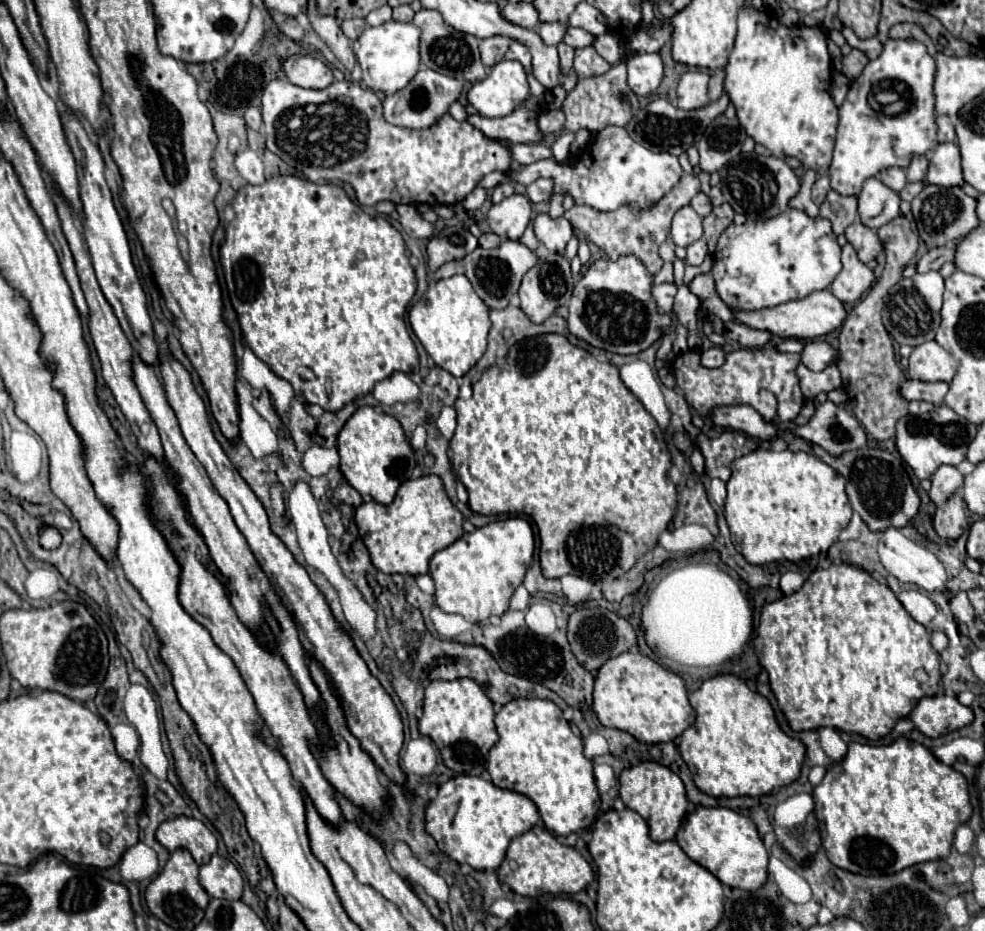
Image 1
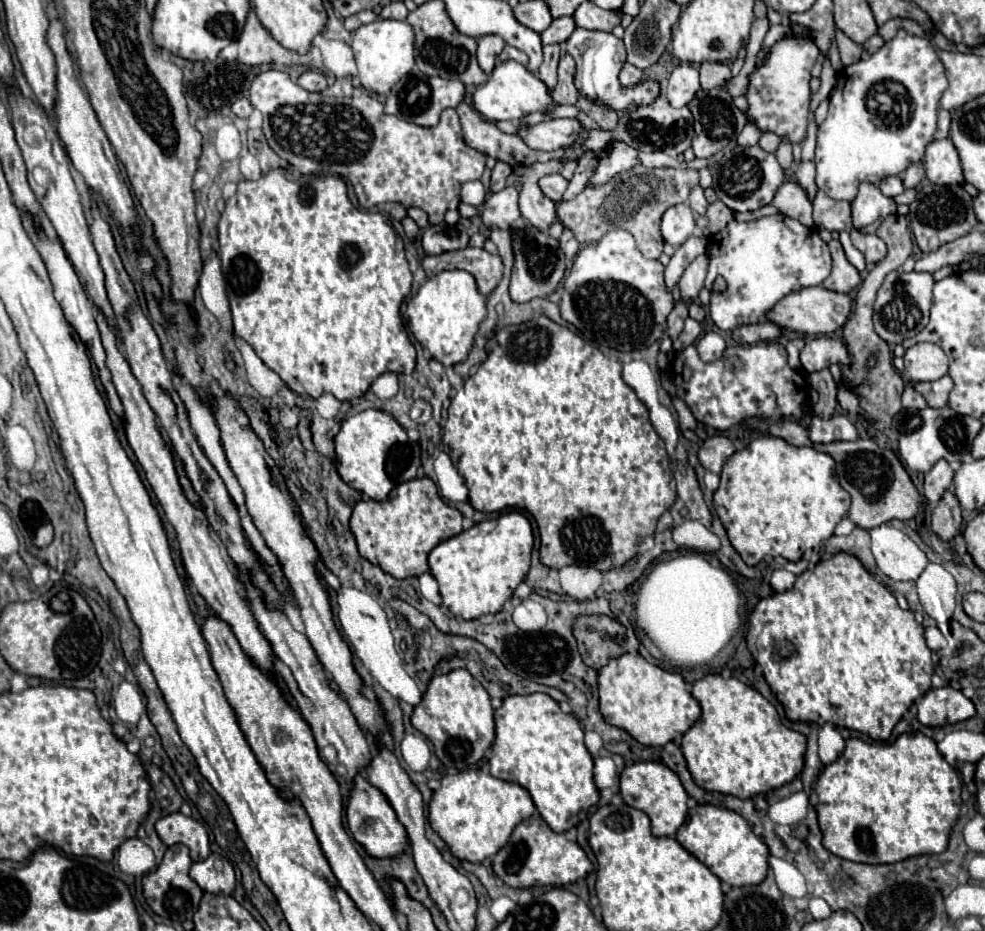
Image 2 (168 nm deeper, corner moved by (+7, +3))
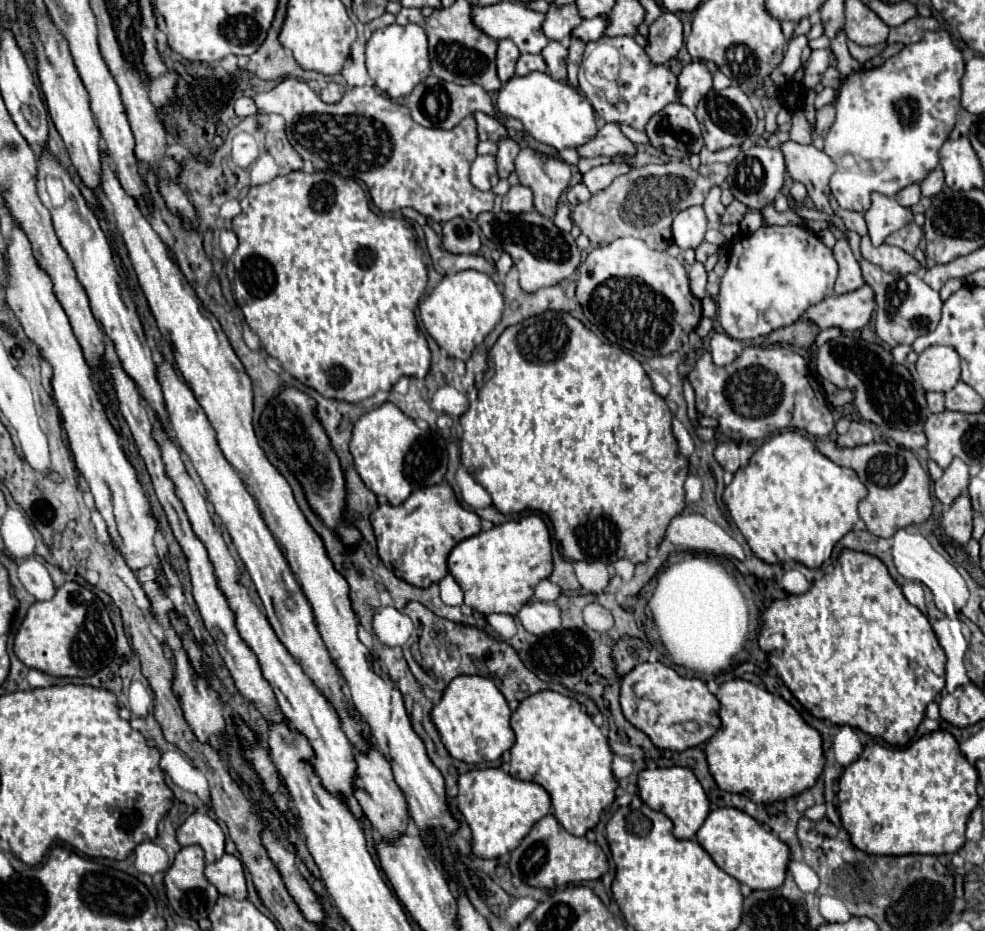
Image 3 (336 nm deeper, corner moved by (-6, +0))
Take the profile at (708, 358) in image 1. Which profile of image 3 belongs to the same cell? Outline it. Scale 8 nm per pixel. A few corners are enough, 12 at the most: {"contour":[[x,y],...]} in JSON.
{"contour":[[714,333],[710,353],[716,365],[728,365],[742,353],[742,343]]}

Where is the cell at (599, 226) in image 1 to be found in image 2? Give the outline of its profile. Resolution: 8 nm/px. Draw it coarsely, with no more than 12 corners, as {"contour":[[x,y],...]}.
{"contour":[[633,168],[559,202],[581,244],[627,230],[645,258],[659,222],[699,184],[691,168]]}

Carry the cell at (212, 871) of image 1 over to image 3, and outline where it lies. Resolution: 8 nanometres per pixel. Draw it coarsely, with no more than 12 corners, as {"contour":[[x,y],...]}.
{"contour":[[226,853],[204,875],[220,895],[246,899],[244,867]]}

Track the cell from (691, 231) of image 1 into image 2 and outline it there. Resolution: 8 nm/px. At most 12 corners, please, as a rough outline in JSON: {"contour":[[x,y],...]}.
{"contour":[[687,204],[671,206],[661,220],[667,244],[681,246],[695,230]]}

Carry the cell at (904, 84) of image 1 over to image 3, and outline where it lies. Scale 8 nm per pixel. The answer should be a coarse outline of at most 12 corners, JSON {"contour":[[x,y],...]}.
{"contour":[[926,31],[848,75],[824,153],[842,209],[922,183],[962,51]]}

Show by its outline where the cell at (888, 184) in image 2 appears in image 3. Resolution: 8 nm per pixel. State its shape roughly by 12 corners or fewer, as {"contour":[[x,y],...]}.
{"contour":[[908,185],[896,195],[904,207],[912,207],[922,197],[918,185]]}

